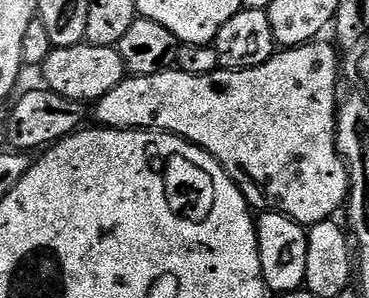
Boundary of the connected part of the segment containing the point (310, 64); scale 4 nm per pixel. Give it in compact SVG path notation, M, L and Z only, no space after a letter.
M324 40L309 42L307 46L293 46L281 49L266 64L249 70L225 70L223 68L206 76L194 76L175 68L163 70L161 74L150 76L128 76L117 84L106 96L102 96L95 103L96 118L101 127L109 130L162 130L165 134L177 134L188 142L193 142L198 148L205 150L225 172L234 180L234 184L244 194L249 207L256 212L271 212L285 214L287 218L294 219L305 228L310 228L319 222L329 221L336 209L343 207L348 201L348 170L336 147L336 112L338 109L338 93L336 94L336 81L340 78L340 62L336 59L338 50L335 45L327 46Z

